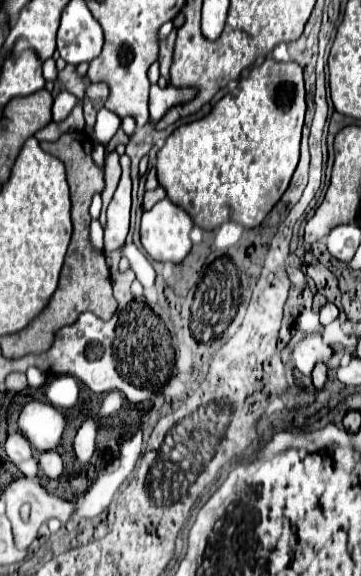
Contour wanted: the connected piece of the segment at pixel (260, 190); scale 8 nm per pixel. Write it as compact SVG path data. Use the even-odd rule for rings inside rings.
M267 57L261 65L253 67L233 91L219 99L207 117L181 125L167 137L157 153L159 185L165 187L167 197L183 207L193 217L193 223L205 231L213 231L225 221L235 221L243 227L257 227L289 187L299 161L303 117L305 87L301 65L293 61L279 63Z

